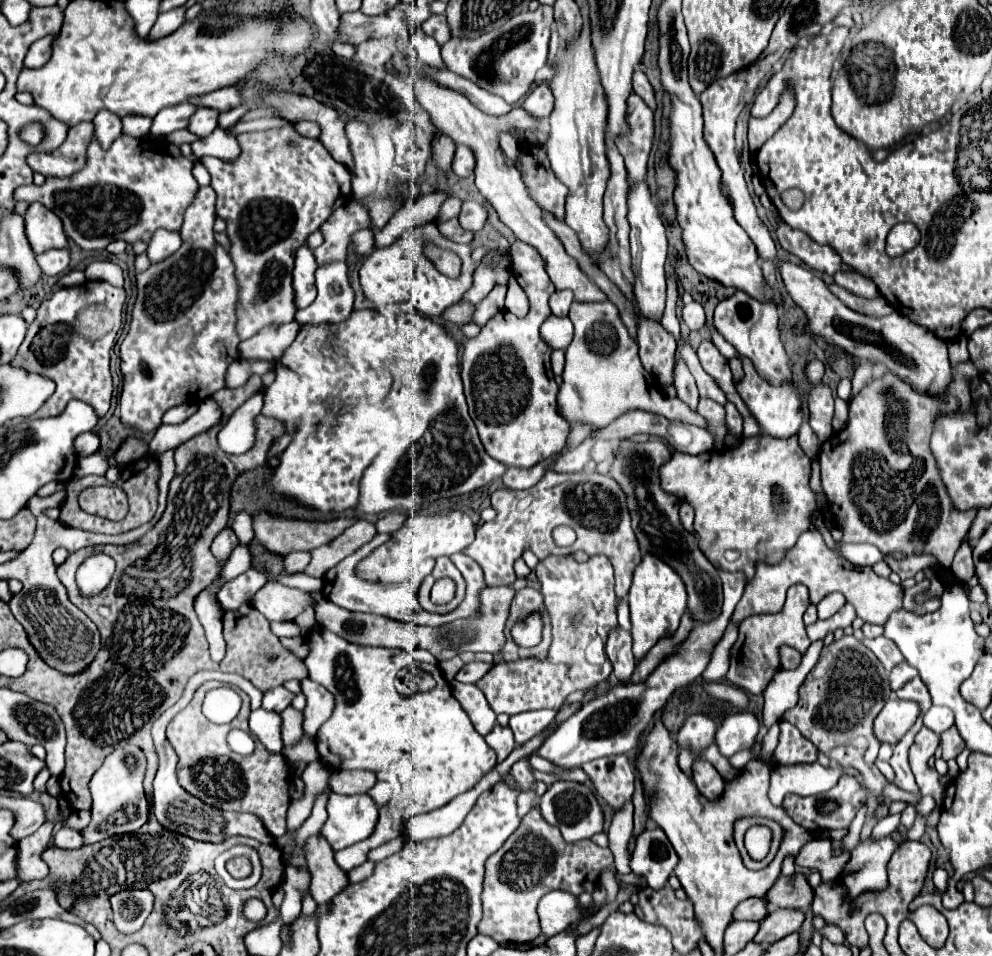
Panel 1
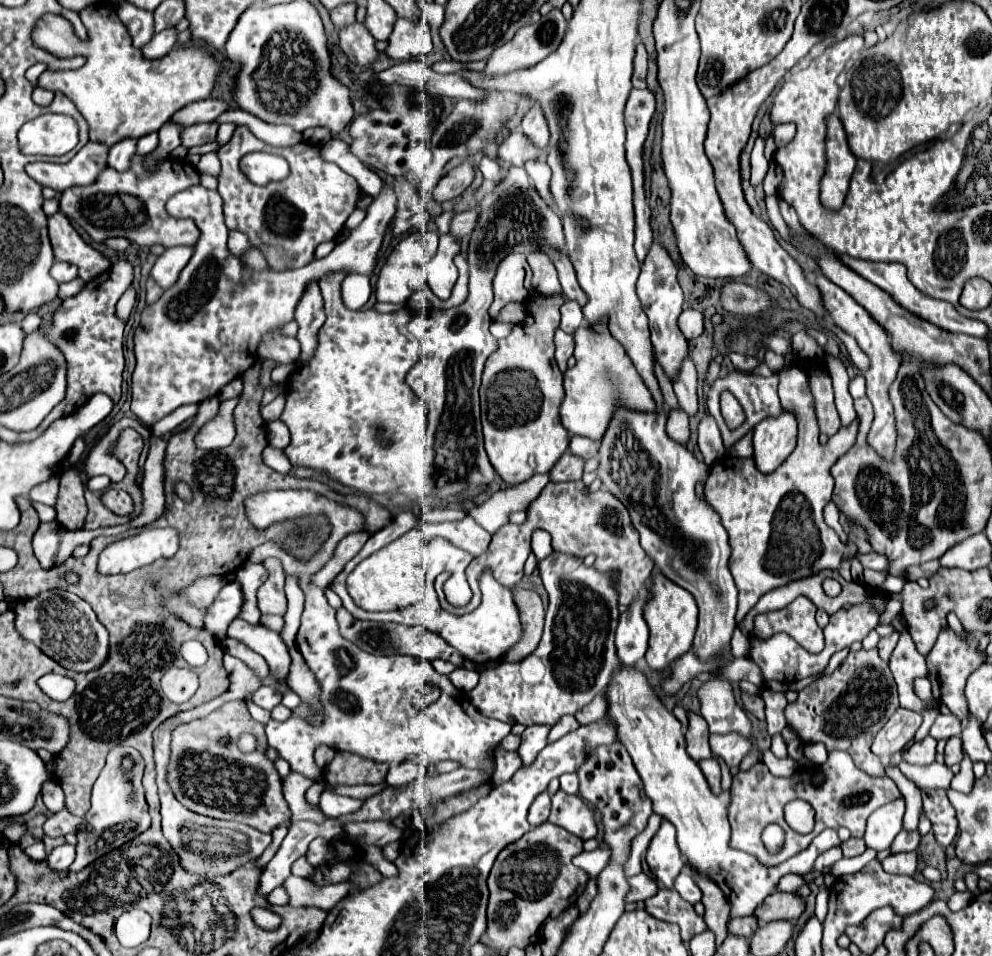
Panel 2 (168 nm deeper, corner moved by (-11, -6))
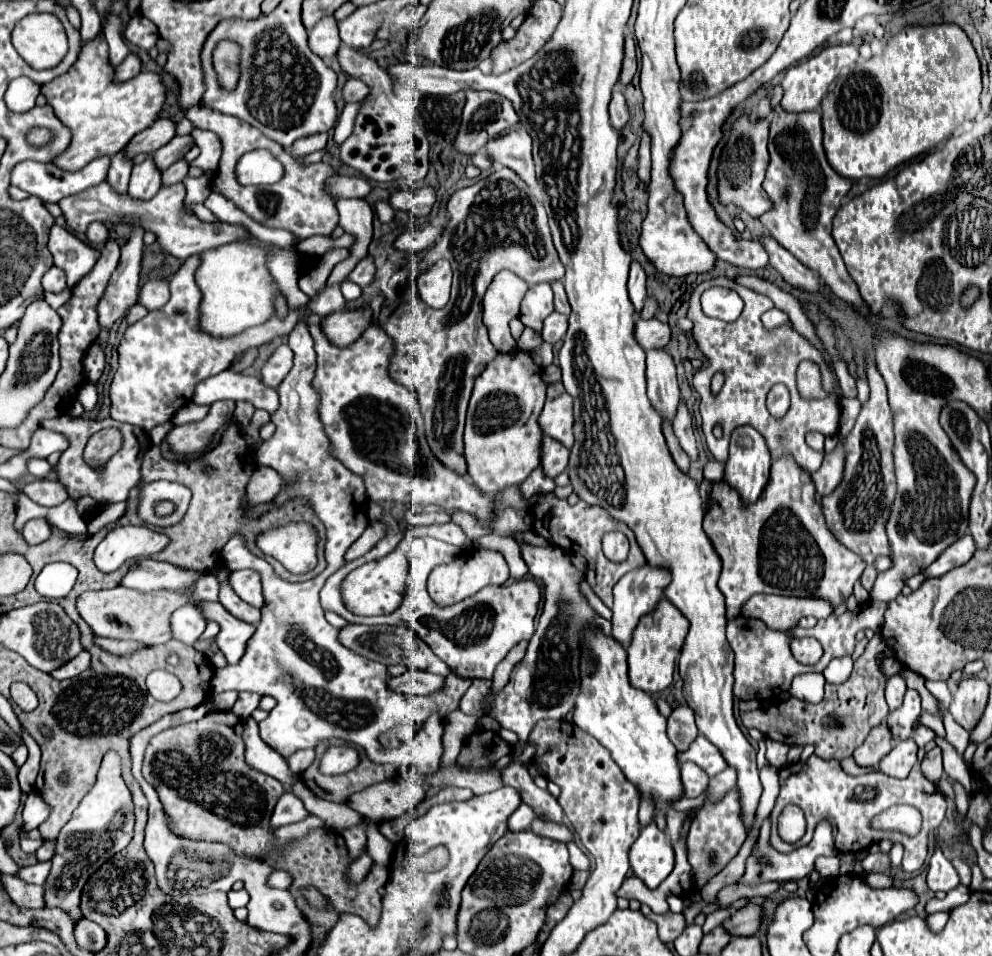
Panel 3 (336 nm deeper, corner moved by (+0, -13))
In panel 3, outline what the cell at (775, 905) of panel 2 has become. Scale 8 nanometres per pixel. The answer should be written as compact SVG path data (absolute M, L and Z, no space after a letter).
M748 903L746 907L738 909L728 921L724 921L722 927L732 937L750 937L750 935L756 935L758 933L760 917L762 917L762 909L758 905Z

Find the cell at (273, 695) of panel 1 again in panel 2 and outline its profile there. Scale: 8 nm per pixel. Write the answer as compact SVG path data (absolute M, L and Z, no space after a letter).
M261 686L253 696L253 702L265 710L273 710L277 704L281 704L281 700L283 700L283 694L273 686Z

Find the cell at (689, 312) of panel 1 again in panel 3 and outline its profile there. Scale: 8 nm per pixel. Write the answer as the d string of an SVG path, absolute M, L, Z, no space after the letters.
M636 319L634 327L634 337L636 343L648 351L648 349L658 349L664 347L670 341L670 327L666 323L660 323L658 319Z

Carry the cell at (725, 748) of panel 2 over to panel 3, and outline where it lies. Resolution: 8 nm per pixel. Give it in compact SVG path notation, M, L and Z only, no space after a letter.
M698 735L694 739L694 743L686 751L678 753L676 759L680 763L686 763L686 761L696 763L710 777L714 777L716 773L720 773L720 771L726 769L726 761L722 759L720 751L706 737L702 737L702 735Z

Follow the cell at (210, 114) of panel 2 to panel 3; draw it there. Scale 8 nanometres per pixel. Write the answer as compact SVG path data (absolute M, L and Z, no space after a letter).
M156 119L148 129L134 135L122 151L128 159L134 159L138 153L154 153L176 135L174 129L176 125L170 119Z

